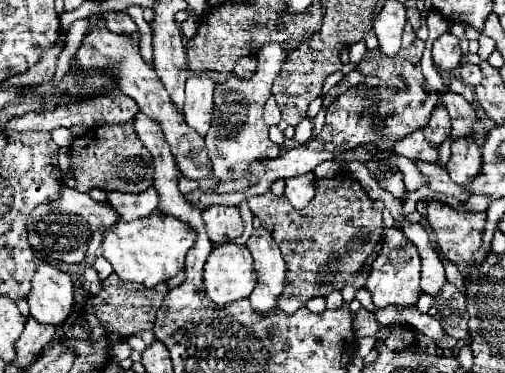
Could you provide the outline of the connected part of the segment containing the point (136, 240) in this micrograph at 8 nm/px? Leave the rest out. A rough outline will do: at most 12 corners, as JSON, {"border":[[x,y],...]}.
{"border":[[177,217],[105,231],[123,281],[155,287],[185,267],[195,231]]}

